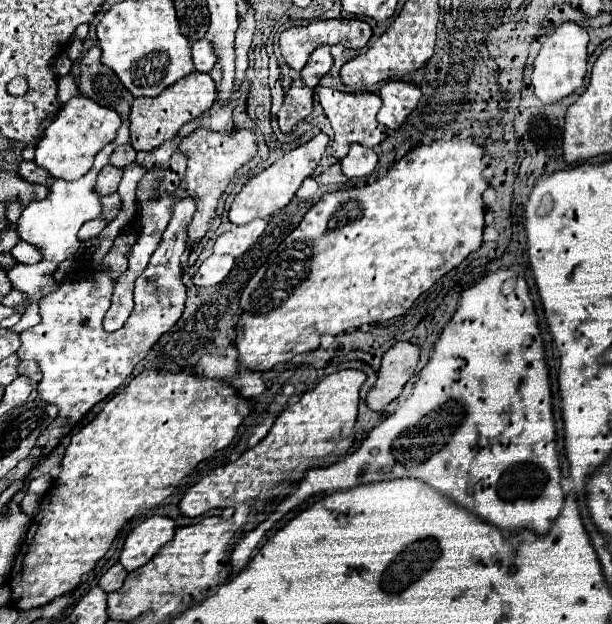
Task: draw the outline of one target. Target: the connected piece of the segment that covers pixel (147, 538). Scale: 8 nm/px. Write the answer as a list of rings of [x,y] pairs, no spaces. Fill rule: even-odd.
[[[154,515],[146,519],[126,537],[120,563],[128,571],[146,565],[160,551],[162,545],[172,541],[174,531],[176,531],[176,523],[170,517]]]

